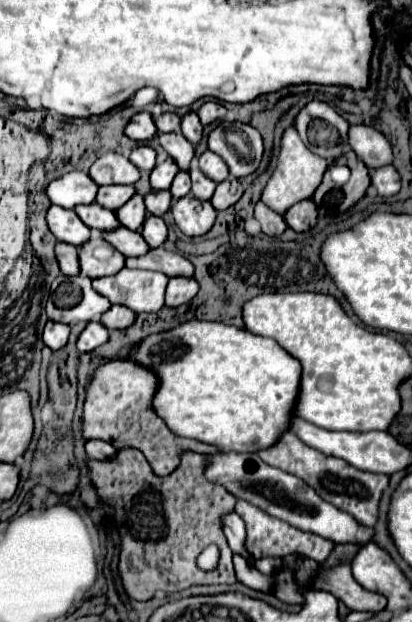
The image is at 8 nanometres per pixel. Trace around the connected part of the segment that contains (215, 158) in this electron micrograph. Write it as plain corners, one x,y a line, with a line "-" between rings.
205,151
205,153
199,157
199,169
201,169
209,179
213,179
215,183
221,183
221,181
225,181
225,179
229,177
229,167
227,167
227,163
225,163
219,155
215,155
213,151

